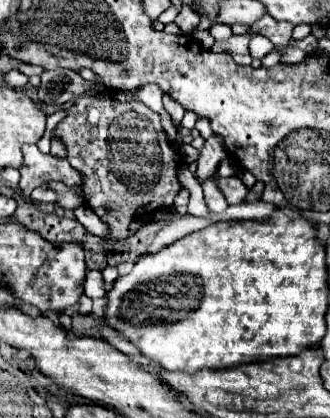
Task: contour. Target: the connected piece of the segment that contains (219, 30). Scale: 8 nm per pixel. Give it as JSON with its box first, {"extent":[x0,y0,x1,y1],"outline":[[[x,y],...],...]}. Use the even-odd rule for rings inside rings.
{"extent":[209,24,233,40],"outline":[[[213,24],[209,31],[215,40],[226,40],[233,35],[230,25]]]}

